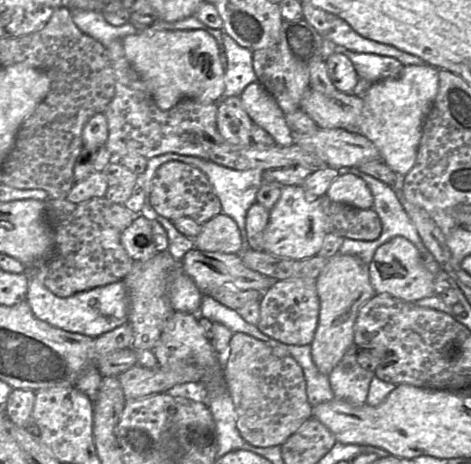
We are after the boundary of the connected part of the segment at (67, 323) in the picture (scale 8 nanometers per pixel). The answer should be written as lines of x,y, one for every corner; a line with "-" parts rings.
36,276
30,277
26,301
40,320
65,331
98,337
128,323
130,301
122,281
63,298
53,294

